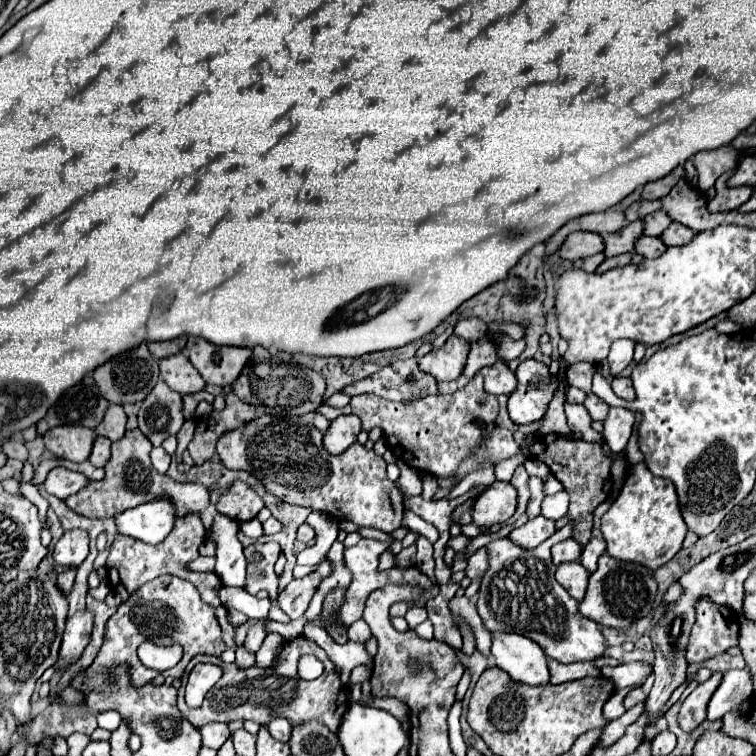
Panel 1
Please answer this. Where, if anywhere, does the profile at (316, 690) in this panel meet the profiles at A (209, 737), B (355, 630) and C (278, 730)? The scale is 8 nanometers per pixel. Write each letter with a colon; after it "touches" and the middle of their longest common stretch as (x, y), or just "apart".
A: touches (213, 722)
B: apart
C: touches (281, 717)

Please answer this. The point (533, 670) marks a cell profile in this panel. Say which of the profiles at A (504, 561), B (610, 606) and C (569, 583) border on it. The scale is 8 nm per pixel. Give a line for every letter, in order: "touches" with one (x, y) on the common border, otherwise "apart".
A: touches (524, 636)
B: apart
C: apart

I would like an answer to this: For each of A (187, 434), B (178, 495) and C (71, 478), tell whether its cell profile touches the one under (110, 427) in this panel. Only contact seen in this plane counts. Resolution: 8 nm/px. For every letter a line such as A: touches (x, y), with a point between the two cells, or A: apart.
A: apart
B: touches (119, 438)
C: apart

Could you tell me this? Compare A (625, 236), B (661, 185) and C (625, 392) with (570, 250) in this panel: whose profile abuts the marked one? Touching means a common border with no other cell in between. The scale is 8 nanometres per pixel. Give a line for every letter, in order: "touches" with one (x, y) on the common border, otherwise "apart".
A: touches (602, 243)
B: apart
C: apart

